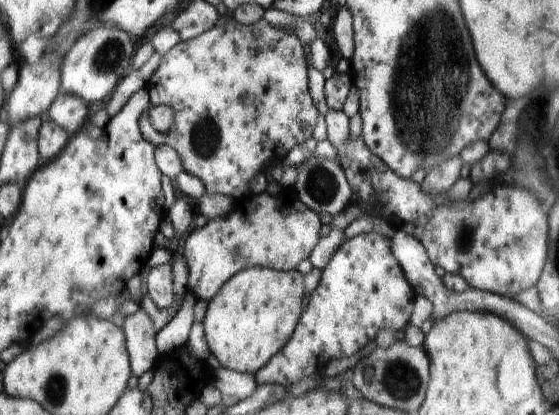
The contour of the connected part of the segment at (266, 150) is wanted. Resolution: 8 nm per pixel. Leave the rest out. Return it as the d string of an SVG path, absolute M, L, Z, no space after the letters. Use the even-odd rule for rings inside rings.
M264 18L253 25L240 24L233 19L224 25L216 24L188 41L180 40L166 55L161 55L158 69L144 88L154 105L174 109L175 124L159 132L151 128L146 120L142 123L142 134L155 146L172 147L180 157L182 169L198 177L208 195L228 195L232 198L244 195L248 181L264 163L282 161L294 145L308 140L318 115L308 91L308 65L300 39L290 29L272 26ZM242 79L252 87L246 101L254 101L256 113L226 113L226 97L238 99L244 93Z

